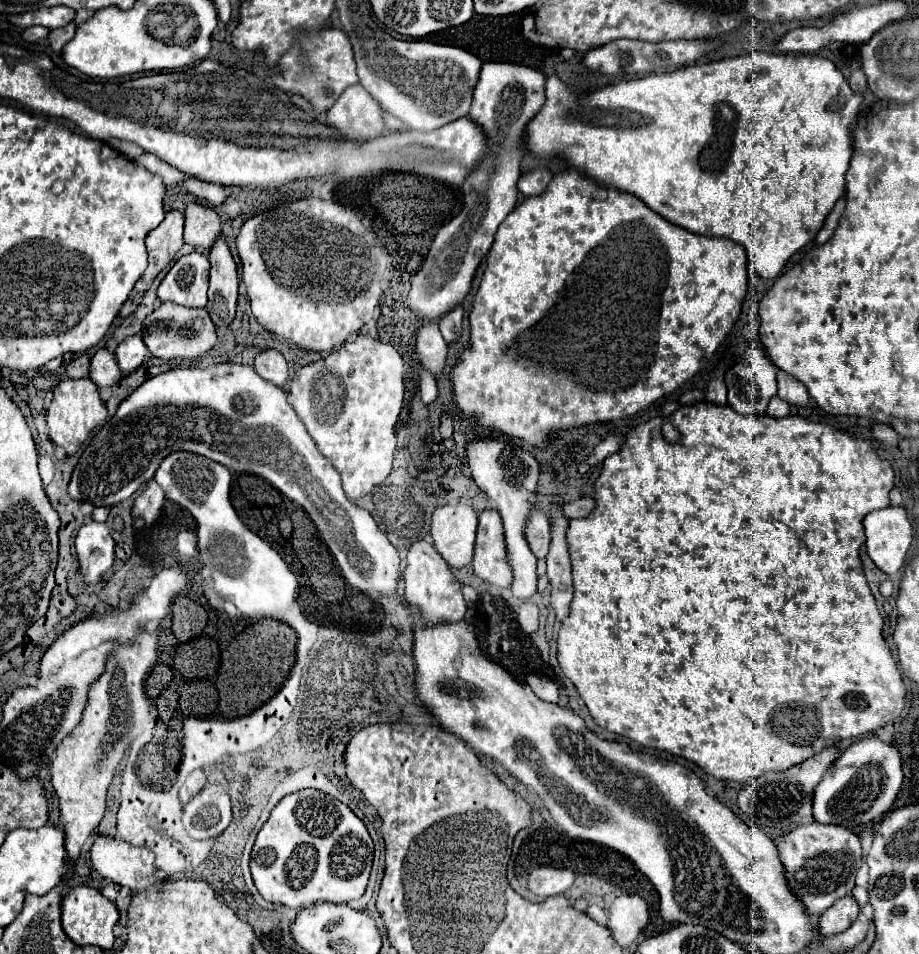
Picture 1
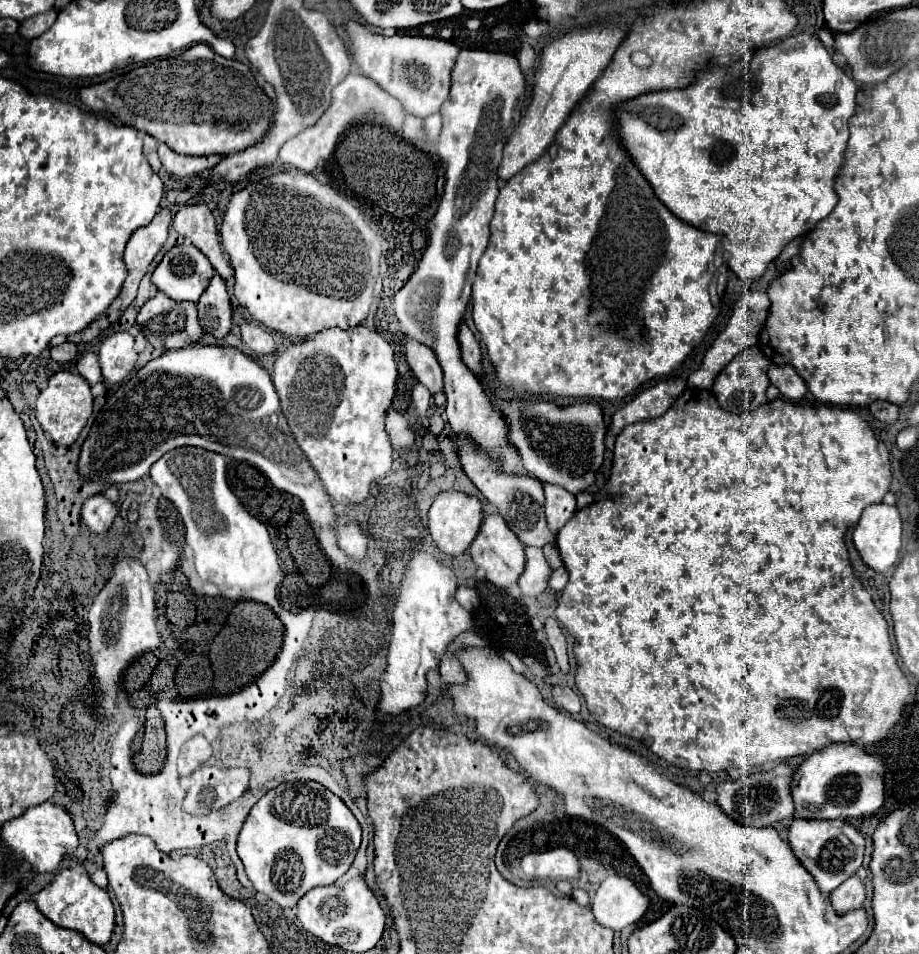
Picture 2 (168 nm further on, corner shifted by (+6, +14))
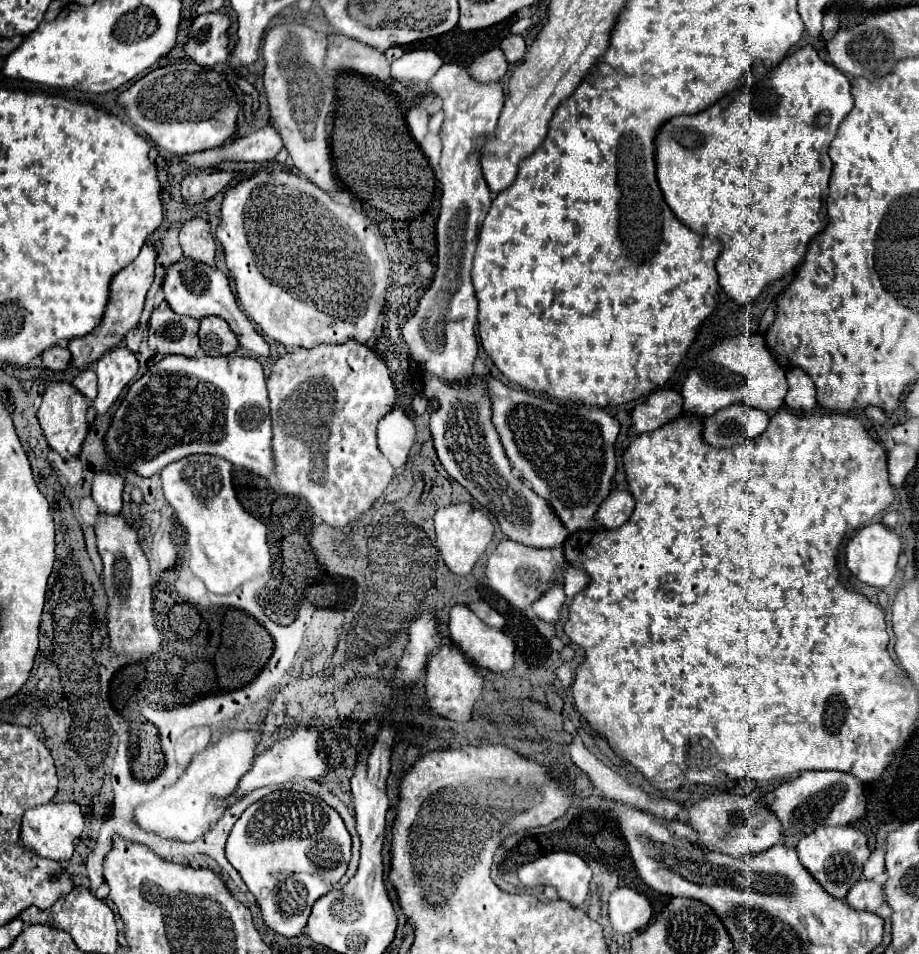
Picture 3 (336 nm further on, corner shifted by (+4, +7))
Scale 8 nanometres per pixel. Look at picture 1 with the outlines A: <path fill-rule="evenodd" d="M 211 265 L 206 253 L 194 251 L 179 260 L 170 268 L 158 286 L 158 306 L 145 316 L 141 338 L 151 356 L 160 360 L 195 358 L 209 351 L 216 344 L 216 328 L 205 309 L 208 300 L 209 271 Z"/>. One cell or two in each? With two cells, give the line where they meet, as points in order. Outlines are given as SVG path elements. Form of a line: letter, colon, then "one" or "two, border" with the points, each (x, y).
A: two, border (159, 302), (172, 301), (185, 307), (204, 308)

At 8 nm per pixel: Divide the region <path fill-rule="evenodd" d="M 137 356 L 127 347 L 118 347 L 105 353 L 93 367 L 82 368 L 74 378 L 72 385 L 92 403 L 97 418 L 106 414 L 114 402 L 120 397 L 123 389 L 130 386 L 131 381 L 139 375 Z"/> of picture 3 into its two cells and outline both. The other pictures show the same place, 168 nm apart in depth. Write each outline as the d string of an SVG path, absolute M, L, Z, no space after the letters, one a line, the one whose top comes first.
M118 347L105 353L95 362L97 397L92 403L97 418L106 414L120 397L123 389L139 375L137 356L127 347Z
M94 367L82 368L74 378L72 385L93 403L97 397L97 376Z

